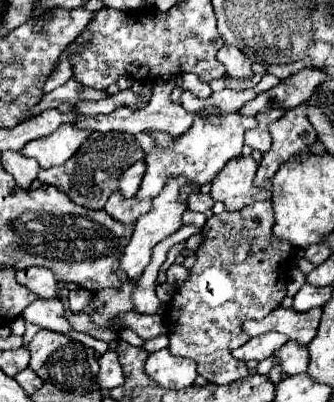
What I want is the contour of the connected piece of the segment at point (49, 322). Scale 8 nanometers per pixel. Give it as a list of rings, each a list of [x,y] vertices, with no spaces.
[[[37,298],[33,304],[29,304],[29,308],[25,308],[25,312],[21,312],[21,316],[27,322],[39,324],[45,330],[53,330],[53,332],[69,332],[71,326],[63,316],[65,306],[61,304],[59,298],[49,298],[49,300],[41,300]]]

